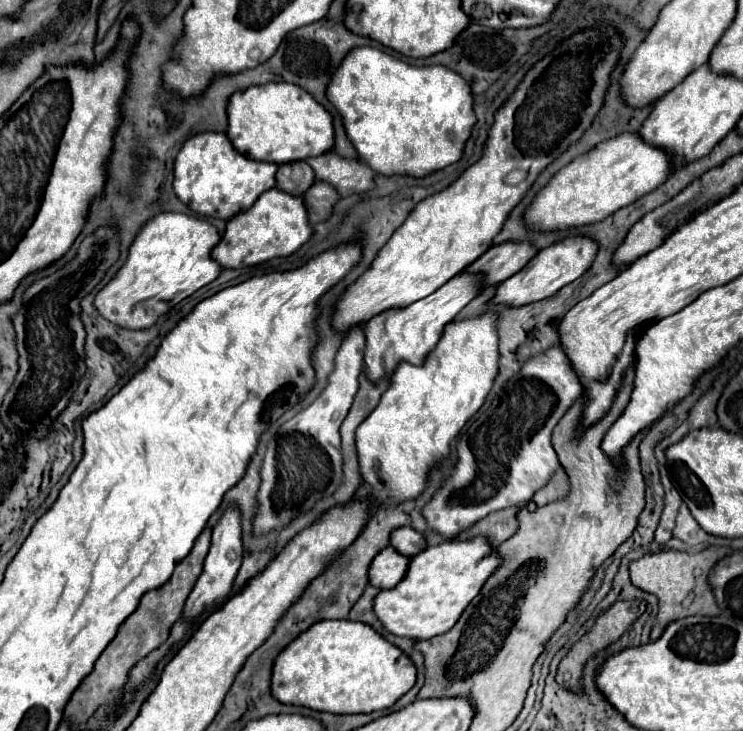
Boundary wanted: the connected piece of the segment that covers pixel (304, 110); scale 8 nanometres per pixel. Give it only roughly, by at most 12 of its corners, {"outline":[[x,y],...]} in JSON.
{"outline":[[295,84],[229,100],[227,136],[251,160],[333,150],[333,116]]}

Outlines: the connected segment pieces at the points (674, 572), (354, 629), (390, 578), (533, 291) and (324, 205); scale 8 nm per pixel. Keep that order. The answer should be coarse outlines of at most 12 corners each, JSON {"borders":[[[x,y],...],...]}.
{"borders":[[[665,550],[631,562],[631,582],[659,598],[651,630],[705,610],[709,570],[727,554]],[[321,620],[277,656],[283,704],[391,708],[411,658],[369,624]],[[393,546],[371,562],[369,582],[379,590],[403,580],[409,558]],[[573,236],[495,288],[491,306],[527,306],[577,280],[597,254]],[[317,180],[303,198],[311,224],[333,214],[339,194],[331,184]]]}

